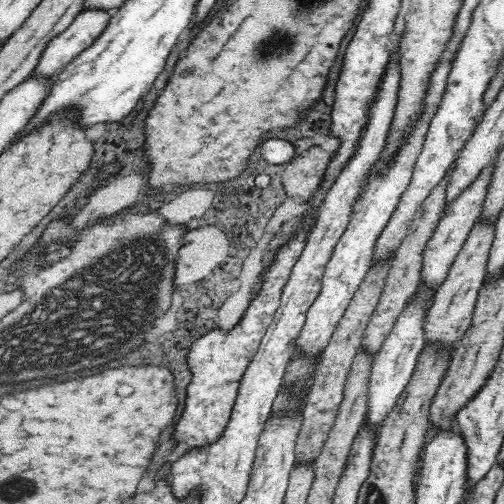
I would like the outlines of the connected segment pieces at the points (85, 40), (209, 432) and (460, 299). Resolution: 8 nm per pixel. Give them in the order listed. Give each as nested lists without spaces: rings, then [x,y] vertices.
[[[83,9],[64,32],[48,42],[33,74],[57,76],[78,54],[100,39],[114,11]]]
[[[308,218],[306,228],[300,234],[292,236],[292,240],[278,250],[278,260],[274,262],[274,266],[264,276],[262,290],[256,296],[256,300],[250,302],[244,318],[228,334],[223,334],[221,330],[214,328],[214,331],[204,335],[204,338],[200,338],[192,346],[188,362],[190,362],[189,366],[194,372],[194,380],[192,380],[192,384],[188,388],[188,398],[190,400],[186,400],[184,416],[180,418],[178,428],[176,428],[178,440],[186,438],[189,444],[188,450],[192,450],[193,446],[196,445],[207,445],[209,442],[214,442],[226,428],[232,414],[232,407],[234,407],[237,398],[242,375],[252,355],[256,354],[259,342],[270,326],[276,310],[278,310],[281,290],[289,278],[292,265],[296,262],[305,245],[305,234],[312,223],[313,220]]]
[[[477,219],[468,233],[460,252],[450,265],[448,274],[441,282],[434,294],[432,308],[426,316],[424,326],[425,343],[428,341],[442,341],[455,344],[462,338],[465,330],[471,325],[472,316],[476,308],[479,290],[484,286],[488,270],[488,258],[492,242],[496,236],[496,220]]]

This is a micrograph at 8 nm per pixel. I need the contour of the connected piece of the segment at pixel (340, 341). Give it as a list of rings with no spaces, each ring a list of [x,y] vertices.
[[[392,251],[387,257],[375,260],[370,265],[364,280],[356,289],[350,304],[347,306],[342,320],[340,320],[336,325],[335,331],[330,335],[328,344],[323,350],[324,356],[322,356],[320,366],[316,370],[316,383],[311,389],[311,394],[303,413],[305,422],[303,423],[303,429],[298,434],[298,440],[296,440],[296,462],[315,462],[316,458],[320,456],[328,431],[332,429],[338,415],[339,405],[342,403],[344,388],[346,387],[346,379],[357,350],[362,343],[364,330],[366,330],[374,310],[376,310],[376,304],[380,300],[382,290],[386,286],[388,270],[392,268],[394,256],[395,252]]]

